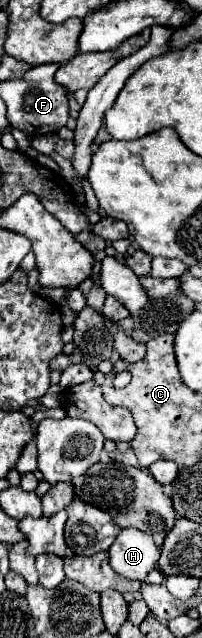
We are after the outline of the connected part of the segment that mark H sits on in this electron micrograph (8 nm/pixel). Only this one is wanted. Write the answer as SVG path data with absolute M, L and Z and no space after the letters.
M122 529L108 549L108 555L110 565L118 575L144 581L146 575L158 565L160 549L148 533L138 529Z

